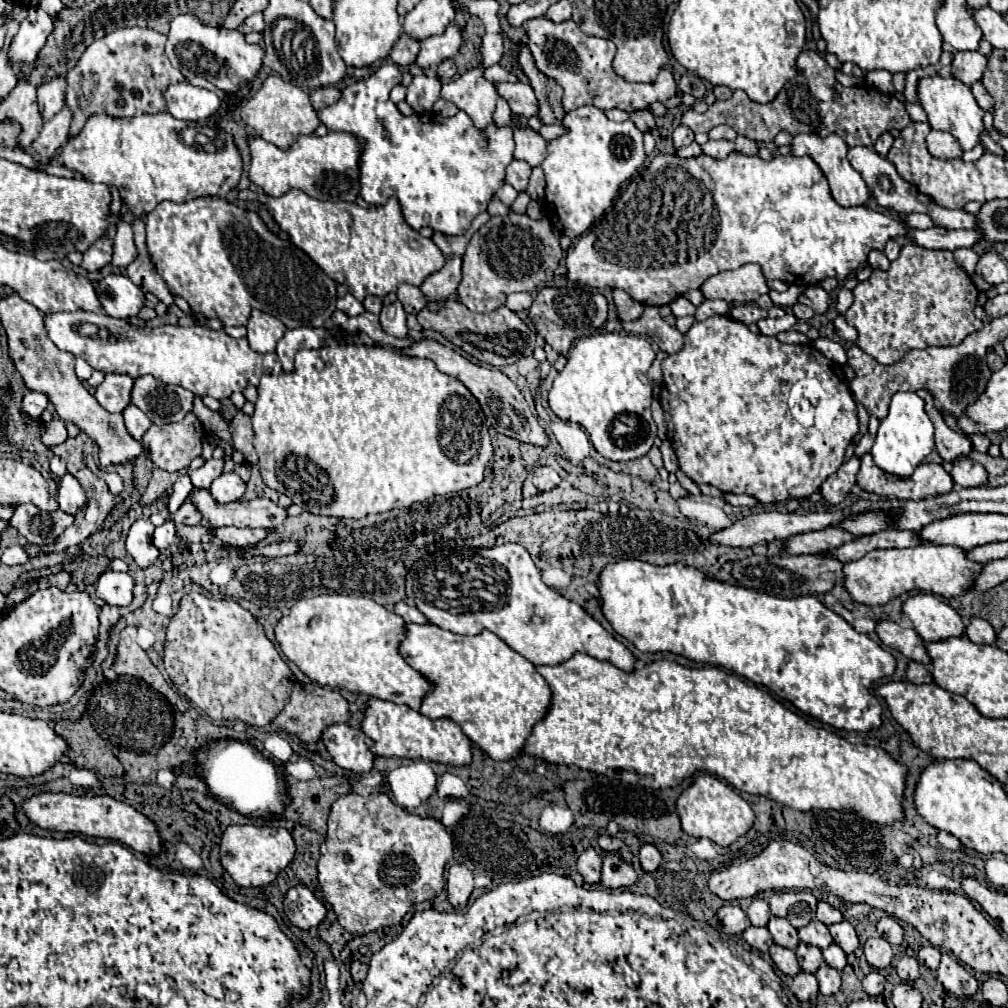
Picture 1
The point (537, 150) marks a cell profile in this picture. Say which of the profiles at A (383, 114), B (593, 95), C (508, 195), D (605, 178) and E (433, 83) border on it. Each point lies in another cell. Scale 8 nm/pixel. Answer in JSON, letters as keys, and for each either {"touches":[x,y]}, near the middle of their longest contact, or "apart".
{"A":{"touches":[514,141]},"B":"apart","C":"apart","D":{"touches":[545,155]},"E":"apart"}

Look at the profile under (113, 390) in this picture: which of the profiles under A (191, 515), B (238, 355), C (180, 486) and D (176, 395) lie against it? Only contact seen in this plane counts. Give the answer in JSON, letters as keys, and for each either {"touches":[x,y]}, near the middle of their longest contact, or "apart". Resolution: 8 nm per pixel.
{"A":"apart","B":{"touches":[120,373]},"C":"apart","D":{"touches":[131,390]}}

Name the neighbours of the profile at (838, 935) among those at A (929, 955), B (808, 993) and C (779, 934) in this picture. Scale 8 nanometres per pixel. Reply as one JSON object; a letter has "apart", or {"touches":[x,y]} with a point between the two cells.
{"A":"apart","B":"apart","C":"apart"}

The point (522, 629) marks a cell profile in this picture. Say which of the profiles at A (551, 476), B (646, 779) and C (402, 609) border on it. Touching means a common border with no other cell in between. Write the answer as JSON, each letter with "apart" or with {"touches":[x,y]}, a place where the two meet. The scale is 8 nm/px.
{"A":"apart","B":{"touches":[593,658]},"C":{"touches":[419,610]}}

